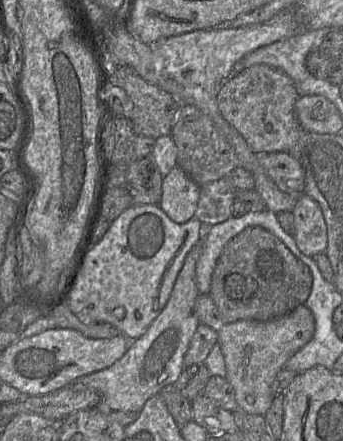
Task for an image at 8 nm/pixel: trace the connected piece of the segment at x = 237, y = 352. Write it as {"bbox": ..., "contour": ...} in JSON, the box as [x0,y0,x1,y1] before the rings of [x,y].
{"bbox":[218,304,315,416],"contour":[[[304,304],[284,316],[265,321],[239,320],[224,324],[218,334],[218,345],[226,365],[225,378],[234,390],[239,411],[264,416],[274,397],[272,383],[284,364],[304,347],[315,331],[314,316]]]}

